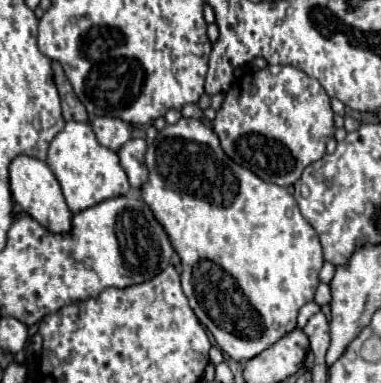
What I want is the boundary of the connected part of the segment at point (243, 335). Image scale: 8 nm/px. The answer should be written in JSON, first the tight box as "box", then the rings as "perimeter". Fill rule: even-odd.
{"box":[141,118,323,362],"perimeter":[[[181,118],[175,124],[167,124],[161,132],[157,132],[153,144],[147,146],[145,152],[145,164],[149,170],[149,178],[147,182],[141,186],[141,198],[145,200],[145,204],[151,208],[153,216],[157,218],[157,222],[165,228],[175,252],[181,258],[181,284],[183,284],[183,292],[189,298],[189,306],[193,308],[193,312],[197,314],[197,318],[201,320],[201,324],[205,324],[209,328],[209,332],[213,334],[213,338],[217,340],[217,346],[229,354],[233,360],[241,362],[241,360],[249,360],[251,356],[257,356],[259,352],[267,350],[271,344],[275,344],[279,338],[283,338],[285,334],[293,332],[297,326],[297,314],[299,308],[307,302],[313,300],[315,296],[315,288],[319,284],[319,270],[323,266],[323,252],[321,252],[321,244],[319,244],[319,236],[317,232],[311,228],[311,224],[301,216],[299,206],[295,202],[295,198],[277,184],[265,182],[259,176],[255,176],[251,170],[239,166],[237,162],[233,162],[221,148],[217,134],[213,132],[211,126],[203,124],[201,120],[193,120],[193,118]]]}

